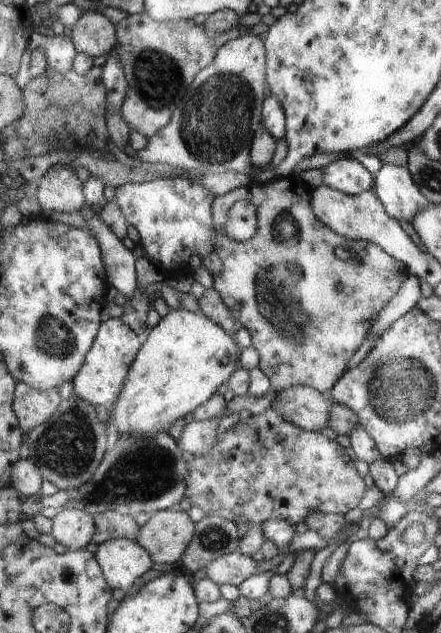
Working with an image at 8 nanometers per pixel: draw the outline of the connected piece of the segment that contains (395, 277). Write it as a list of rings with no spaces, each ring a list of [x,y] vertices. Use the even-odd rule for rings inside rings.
[[[297,174],[288,175],[287,177],[275,177],[270,178],[267,183],[260,183],[261,188],[257,186],[255,190],[251,188],[252,185],[243,186],[243,188],[237,188],[225,196],[217,196],[215,198],[215,214],[213,214],[213,226],[214,226],[214,249],[212,252],[217,254],[217,257],[223,263],[223,269],[218,276],[213,277],[213,287],[224,303],[227,309],[231,312],[231,315],[236,319],[240,328],[244,328],[249,331],[251,335],[250,345],[259,353],[260,362],[258,368],[269,378],[270,389],[275,393],[279,393],[284,389],[291,386],[304,385],[305,387],[312,387],[317,390],[321,395],[329,395],[330,391],[334,388],[334,385],[346,374],[349,366],[349,361],[354,354],[359,354],[359,350],[363,350],[363,342],[367,342],[367,338],[371,338],[371,326],[374,325],[374,320],[378,318],[378,315],[386,307],[386,303],[390,301],[395,294],[401,289],[407,278],[412,276],[411,268],[401,263],[399,260],[392,258],[389,254],[386,254],[381,247],[376,246],[374,243],[366,241],[353,241],[343,236],[337,235],[330,227],[327,227],[317,215],[314,214],[312,192],[308,186],[304,184]],[[237,200],[249,200],[255,208],[257,208],[257,234],[246,242],[236,242],[227,237],[225,233],[225,226],[227,223],[227,210],[237,202]],[[343,248],[347,252],[351,253],[351,257],[348,260],[341,260],[335,256],[335,249]]]

